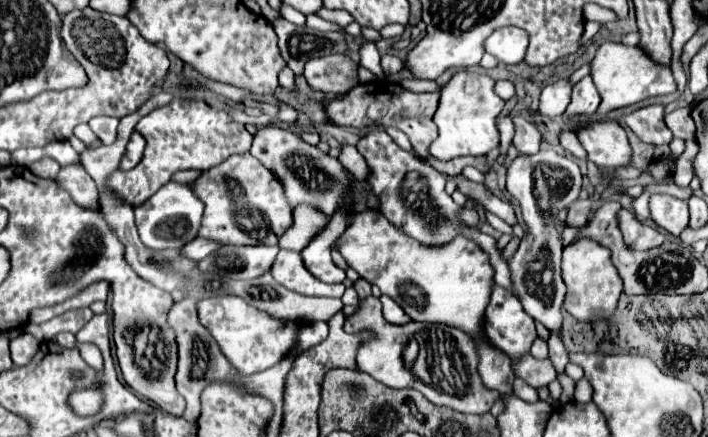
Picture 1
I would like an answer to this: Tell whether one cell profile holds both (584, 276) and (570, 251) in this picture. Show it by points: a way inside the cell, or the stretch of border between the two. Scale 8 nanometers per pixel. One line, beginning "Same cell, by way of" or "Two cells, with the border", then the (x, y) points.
Same cell, by way of (582, 264)

